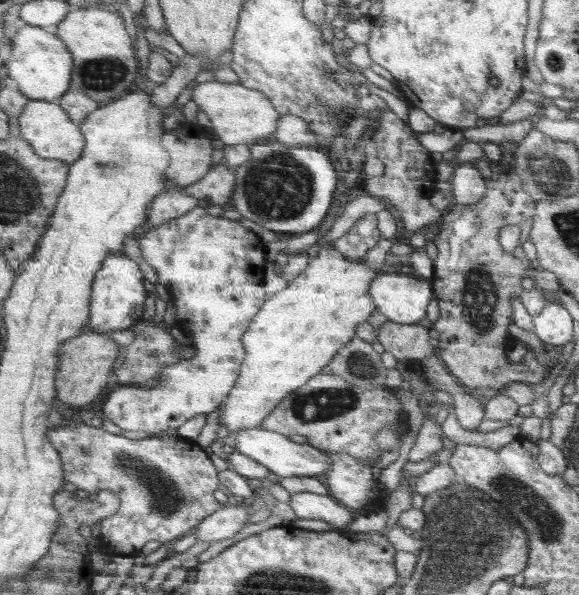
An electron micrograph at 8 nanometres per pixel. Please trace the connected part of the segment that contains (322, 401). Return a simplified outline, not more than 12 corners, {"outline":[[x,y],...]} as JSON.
{"outline":[[317,374],[261,427],[320,450],[382,458],[410,431],[395,389]]}

